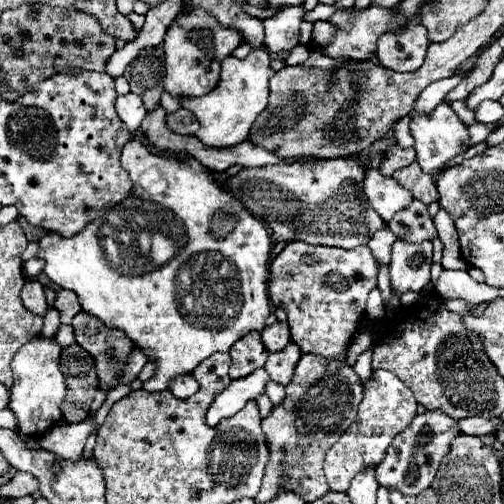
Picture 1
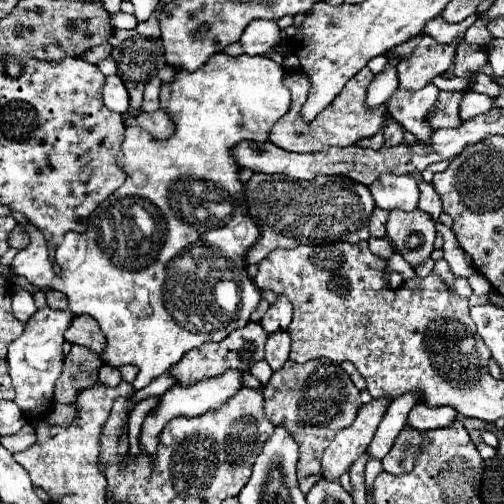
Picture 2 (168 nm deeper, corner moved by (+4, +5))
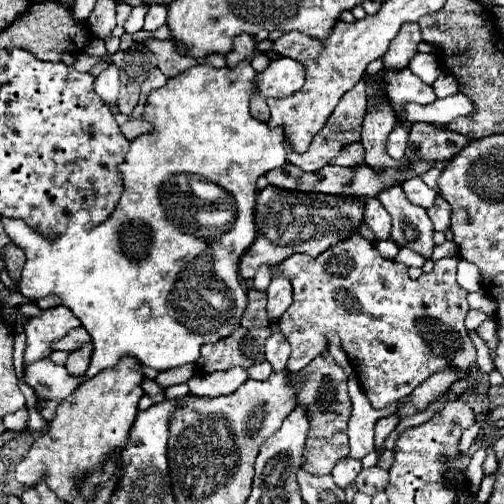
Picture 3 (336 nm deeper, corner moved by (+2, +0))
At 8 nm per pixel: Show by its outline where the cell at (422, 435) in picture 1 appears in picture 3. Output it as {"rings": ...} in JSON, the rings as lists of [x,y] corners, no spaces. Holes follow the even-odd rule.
{"rings":[[[370,467],[370,469],[362,469],[356,477],[356,487],[362,493],[368,495],[376,495],[380,491],[384,491],[388,485],[388,471],[380,469],[380,467]]]}

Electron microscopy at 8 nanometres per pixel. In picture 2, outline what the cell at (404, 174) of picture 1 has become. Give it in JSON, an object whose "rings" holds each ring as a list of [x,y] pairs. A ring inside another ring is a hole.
{"rings":[[[412,172],[412,176],[416,176],[416,180],[418,180],[418,188],[420,188],[418,210],[424,210],[424,212],[428,212],[434,220],[438,220],[438,216],[440,216],[440,212],[442,212],[440,196],[436,194],[436,190],[434,190],[432,184],[428,184],[426,180],[422,180],[422,174],[420,174],[420,172]]]}

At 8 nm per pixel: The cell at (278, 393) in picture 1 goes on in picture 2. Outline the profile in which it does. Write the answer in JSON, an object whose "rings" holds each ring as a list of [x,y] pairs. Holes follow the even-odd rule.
{"rings":[[[260,360],[260,362],[256,362],[256,364],[250,368],[250,374],[252,374],[258,382],[266,384],[266,382],[270,380],[270,376],[272,376],[272,368],[266,364],[266,360]]]}

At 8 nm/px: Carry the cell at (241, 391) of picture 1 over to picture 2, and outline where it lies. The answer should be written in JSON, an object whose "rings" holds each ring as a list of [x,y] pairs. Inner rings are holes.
{"rings":[[[228,370],[228,372],[224,372],[224,374],[218,376],[218,378],[210,378],[210,380],[198,382],[198,384],[194,384],[194,386],[190,386],[190,388],[172,386],[172,388],[160,398],[158,408],[156,408],[152,414],[146,416],[146,420],[144,420],[144,424],[142,424],[142,432],[140,432],[140,446],[142,446],[146,452],[154,454],[154,452],[156,452],[156,446],[158,446],[158,434],[160,434],[160,430],[164,428],[164,424],[166,424],[168,420],[172,420],[174,416],[188,416],[188,418],[192,418],[192,416],[200,416],[200,414],[210,412],[210,410],[218,410],[218,408],[220,408],[222,404],[226,404],[232,396],[236,396],[238,390],[244,388],[244,384],[242,384],[242,374],[244,374],[244,370]]]}

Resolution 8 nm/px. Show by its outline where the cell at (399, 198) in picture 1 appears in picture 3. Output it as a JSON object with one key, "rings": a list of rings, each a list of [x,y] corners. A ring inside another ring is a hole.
{"rings":[[[412,177],[412,179],[408,179],[408,181],[404,181],[404,193],[406,193],[406,197],[412,201],[412,203],[416,203],[416,205],[420,205],[420,207],[424,207],[424,209],[428,209],[428,207],[432,207],[434,205],[434,199],[436,199],[436,191],[434,189],[430,189],[420,177]]]}

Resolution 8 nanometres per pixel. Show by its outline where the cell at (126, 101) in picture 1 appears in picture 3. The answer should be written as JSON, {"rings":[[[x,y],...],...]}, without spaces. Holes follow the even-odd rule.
{"rings":[[[110,55],[104,57],[104,61],[108,63],[108,67],[94,79],[94,91],[110,105],[116,107],[116,99],[118,99],[118,91],[120,91],[120,69],[112,63]]]}

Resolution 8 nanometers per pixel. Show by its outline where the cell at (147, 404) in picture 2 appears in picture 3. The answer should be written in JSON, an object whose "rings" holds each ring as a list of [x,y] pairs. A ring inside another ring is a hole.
{"rings":[[[187,383],[173,385],[165,389],[166,399],[176,399],[185,397],[190,393]]]}

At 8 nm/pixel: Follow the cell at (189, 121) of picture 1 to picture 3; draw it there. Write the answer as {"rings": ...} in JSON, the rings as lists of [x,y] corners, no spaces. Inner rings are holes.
{"rings":[[[130,119],[130,121],[126,121],[120,129],[122,129],[122,135],[124,135],[128,141],[136,139],[136,137],[142,135],[142,133],[152,131],[152,127],[150,127],[146,121],[142,121],[142,119]]]}

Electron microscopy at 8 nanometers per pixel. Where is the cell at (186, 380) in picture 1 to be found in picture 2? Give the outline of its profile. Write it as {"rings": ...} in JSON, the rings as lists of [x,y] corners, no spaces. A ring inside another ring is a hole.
{"rings":[[[248,322],[244,328],[234,330],[230,336],[226,336],[218,344],[206,344],[206,346],[202,346],[198,350],[190,350],[190,354],[186,354],[182,358],[182,362],[170,370],[170,376],[176,380],[176,386],[194,386],[200,380],[220,376],[230,368],[250,370],[258,360],[264,358],[266,340],[268,340],[266,330],[262,330],[262,326],[258,322]]]}

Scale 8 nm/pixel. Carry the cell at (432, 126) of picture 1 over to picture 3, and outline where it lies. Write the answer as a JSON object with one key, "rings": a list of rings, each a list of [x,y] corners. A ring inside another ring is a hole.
{"rings":[[[386,69],[384,71],[386,81],[386,93],[390,101],[394,103],[396,111],[400,111],[406,103],[420,103],[428,105],[436,101],[436,93],[430,85],[426,85],[422,79],[412,75],[410,69]]]}

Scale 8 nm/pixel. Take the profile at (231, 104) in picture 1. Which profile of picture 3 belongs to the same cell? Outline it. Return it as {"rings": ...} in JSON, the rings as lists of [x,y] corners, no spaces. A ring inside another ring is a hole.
{"rings":[[[242,61],[234,69],[196,65],[168,79],[162,89],[152,91],[148,95],[142,119],[152,123],[154,129],[148,135],[136,137],[130,143],[124,163],[118,165],[122,171],[124,193],[104,223],[86,231],[70,223],[62,235],[46,237],[20,219],[2,217],[2,225],[12,243],[26,253],[26,265],[22,269],[18,291],[30,301],[46,295],[58,295],[62,305],[78,315],[82,327],[90,333],[94,343],[90,367],[82,377],[70,375],[64,365],[52,363],[48,357],[24,365],[22,381],[30,385],[40,399],[72,403],[70,397],[80,383],[106,367],[114,367],[124,355],[132,355],[142,365],[160,371],[196,363],[200,345],[212,341],[216,343],[218,339],[228,337],[228,333],[240,323],[248,297],[246,289],[240,285],[238,263],[256,239],[256,181],[260,175],[266,175],[268,171],[286,163],[286,151],[282,145],[284,131],[268,131],[268,125],[256,121],[248,111],[254,77],[256,71],[252,69],[250,61]],[[222,213],[224,217],[232,215],[234,225],[212,241],[214,223],[208,219],[216,219]],[[204,281],[222,283],[220,289],[226,291],[232,303],[226,311],[218,311],[202,301],[198,285]]]}

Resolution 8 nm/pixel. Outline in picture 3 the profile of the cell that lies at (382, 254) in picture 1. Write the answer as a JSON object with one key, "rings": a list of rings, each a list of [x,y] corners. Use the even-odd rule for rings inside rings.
{"rings":[[[376,197],[366,199],[366,211],[364,211],[364,223],[374,231],[376,239],[390,239],[390,215],[382,207],[382,203]]]}

